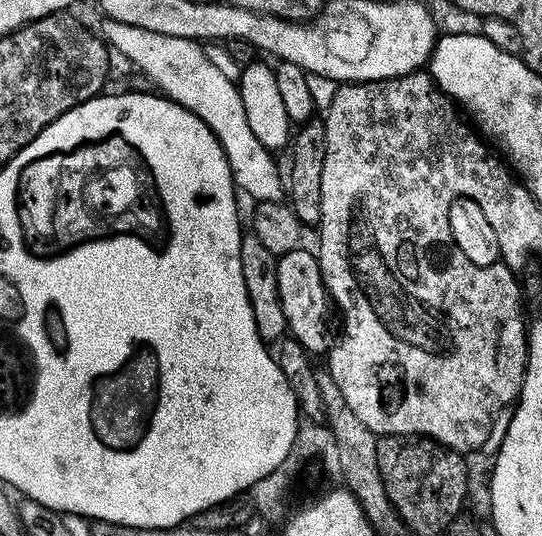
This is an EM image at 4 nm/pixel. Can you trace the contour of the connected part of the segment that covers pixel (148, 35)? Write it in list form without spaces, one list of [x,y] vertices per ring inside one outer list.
[[[102,19],[100,35],[114,53],[126,56],[139,71],[150,76],[160,91],[175,104],[188,112],[194,112],[215,134],[219,146],[225,152],[233,183],[253,202],[275,202],[286,195],[287,184],[283,172],[273,161],[274,153],[251,131],[247,114],[243,110],[241,89],[211,58],[198,41],[175,38],[171,34],[159,34],[155,30],[143,30],[143,26],[127,26],[127,22]]]

